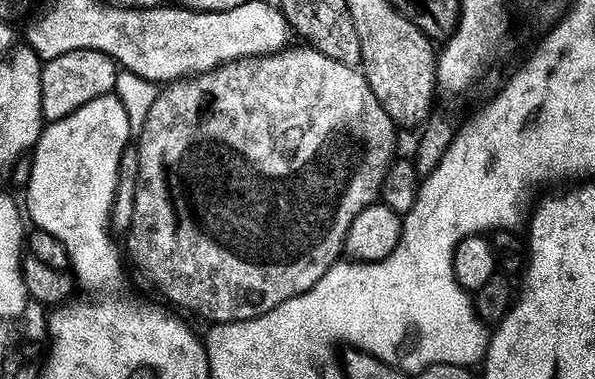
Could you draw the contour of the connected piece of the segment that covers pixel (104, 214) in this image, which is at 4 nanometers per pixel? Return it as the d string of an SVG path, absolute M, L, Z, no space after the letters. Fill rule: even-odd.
M109 96L94 99L68 118L45 125L34 151L26 214L66 248L79 289L108 290L118 285L124 274L112 229L112 209L122 169L120 161L133 138L126 108L122 108L119 98Z

